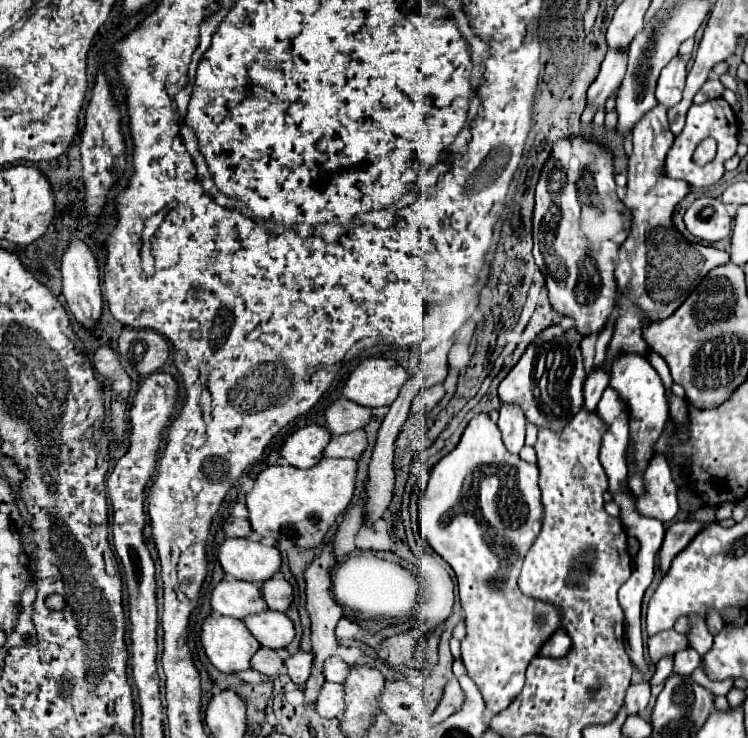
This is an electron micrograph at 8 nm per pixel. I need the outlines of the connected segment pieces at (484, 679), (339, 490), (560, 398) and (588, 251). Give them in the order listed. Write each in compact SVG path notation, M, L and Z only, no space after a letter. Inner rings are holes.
M476 415L468 427L464 429L464 435L458 443L458 447L454 451L450 451L432 471L430 479L428 479L428 485L420 497L420 503L418 503L418 511L420 511L420 531L422 531L422 537L430 543L430 547L442 555L444 561L450 563L450 567L454 569L456 573L456 579L458 579L458 591L460 591L460 603L462 603L462 611L464 611L464 617L466 617L466 639L462 641L462 661L468 669L468 677L476 683L478 691L482 693L484 701L486 701L486 709L492 711L492 713L500 713L504 711L510 701L522 691L524 687L524 675L526 675L526 667L530 665L530 661L540 653L540 647L544 645L546 637L550 637L552 633L560 627L560 611L554 607L554 605L548 605L548 603L542 603L538 599L532 599L532 597L526 597L520 589L518 589L518 575L520 575L520 565L522 565L522 559L524 555L528 553L530 545L534 543L534 539L538 537L540 533L540 527L542 527L542 515L544 515L544 505L542 505L542 493L540 493L540 487L538 487L538 467L536 465L530 465L530 463L524 463L518 455L512 455L512 453L506 453L506 447L502 445L502 439L500 439L500 429L498 425L488 417L488 415ZM538 615L544 615L546 617L546 623L544 625L536 625L534 619Z
M322 459L310 469L290 465L266 467L254 481L252 491L246 495L250 511L250 525L260 537L290 539L304 549L316 549L324 543L328 529L346 511L356 489L358 461L354 459Z
M548 327L538 335L538 339L526 349L518 365L508 373L508 377L500 383L498 395L500 401L508 405L516 405L526 415L528 423L538 429L550 429L554 433L562 433L566 423L582 409L582 385L586 379L586 371L582 365L580 347L562 331L562 327Z
M582 137L562 139L554 145L550 159L546 161L538 187L534 207L534 259L544 273L546 287L550 291L550 305L564 317L574 321L574 329L580 337L600 333L614 311L614 261L616 251L626 239L630 229L630 211L616 197L614 167L610 153L588 143Z

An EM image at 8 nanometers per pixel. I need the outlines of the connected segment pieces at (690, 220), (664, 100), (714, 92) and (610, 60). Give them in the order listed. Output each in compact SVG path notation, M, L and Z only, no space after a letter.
M700 197L696 199L684 215L686 229L708 243L716 243L730 235L732 231L732 217L728 215L724 203L714 197Z
M674 57L660 73L658 87L656 87L658 103L666 105L666 109L674 107L682 99L684 79L686 79L686 65L678 61L678 57Z
M708 79L704 85L702 85L702 89L696 93L696 97L694 97L694 103L704 103L704 101L708 101L708 99L718 99L720 95L722 95L722 83L718 81L718 79Z
M608 49L606 59L602 61L602 69L596 77L596 81L590 85L588 89L588 103L594 105L594 109L602 109L608 101L608 97L612 97L618 87L622 85L622 79L626 75L626 53L618 53Z

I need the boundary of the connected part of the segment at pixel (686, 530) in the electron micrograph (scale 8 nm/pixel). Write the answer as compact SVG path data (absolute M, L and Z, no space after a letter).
M682 521L682 523L670 525L666 529L666 537L664 537L664 543L662 543L662 549L660 549L660 571L662 571L662 575L668 573L672 559L694 539L694 535L702 527L704 525L702 523L696 523L696 521L694 523Z

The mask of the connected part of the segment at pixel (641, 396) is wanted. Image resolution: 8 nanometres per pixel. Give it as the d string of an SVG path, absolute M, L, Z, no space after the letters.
M626 355L618 357L618 365L612 369L610 377L610 387L618 391L620 399L624 401L628 409L628 425L630 425L630 437L628 437L628 451L626 451L626 463L628 463L628 479L630 479L630 491L634 497L644 497L646 495L646 483L644 483L644 473L648 469L648 463L653 457L653 446L664 430L668 419L668 403L664 395L662 381L656 373L656 369L648 363L648 359L638 357L638 355Z

